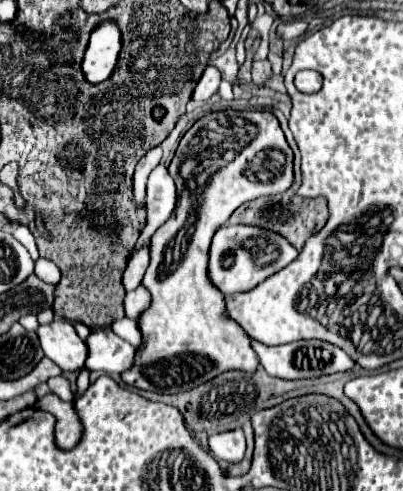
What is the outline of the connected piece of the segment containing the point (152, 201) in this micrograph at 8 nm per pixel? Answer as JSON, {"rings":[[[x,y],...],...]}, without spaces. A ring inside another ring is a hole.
{"rings":[[[159,163],[151,171],[147,181],[147,225],[141,231],[133,251],[129,254],[129,259],[139,247],[150,240],[157,227],[161,227],[169,219],[169,215],[175,211],[175,203],[177,203],[175,181],[169,175],[167,167]]]}

